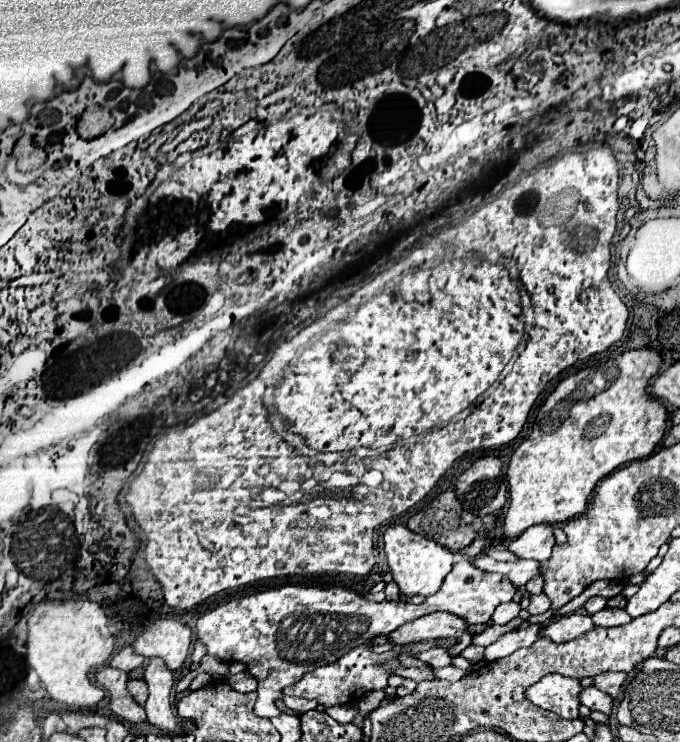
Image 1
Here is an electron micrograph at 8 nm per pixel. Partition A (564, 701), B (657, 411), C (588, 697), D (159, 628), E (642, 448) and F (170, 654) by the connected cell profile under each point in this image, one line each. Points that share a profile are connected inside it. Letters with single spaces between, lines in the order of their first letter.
A
B E
C
D F

